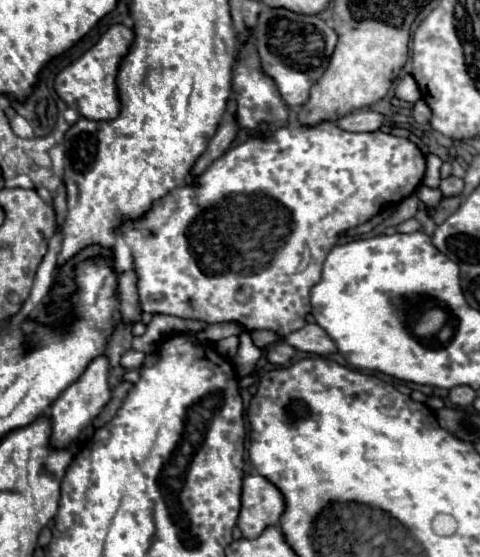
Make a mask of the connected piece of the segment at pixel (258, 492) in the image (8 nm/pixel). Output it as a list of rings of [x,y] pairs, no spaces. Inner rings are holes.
[[[246,475],[242,481],[242,507],[238,527],[246,539],[256,539],[264,527],[276,525],[284,513],[282,493],[262,475]]]

